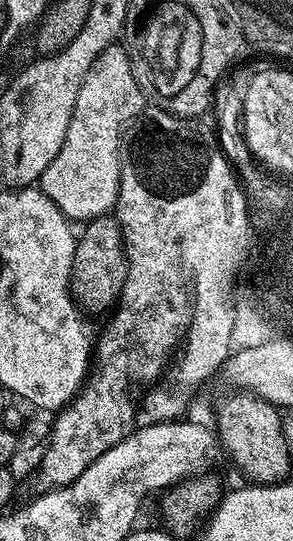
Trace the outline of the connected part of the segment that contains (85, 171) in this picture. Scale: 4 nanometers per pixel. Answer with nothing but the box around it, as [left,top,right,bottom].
[38,43,146,223]

